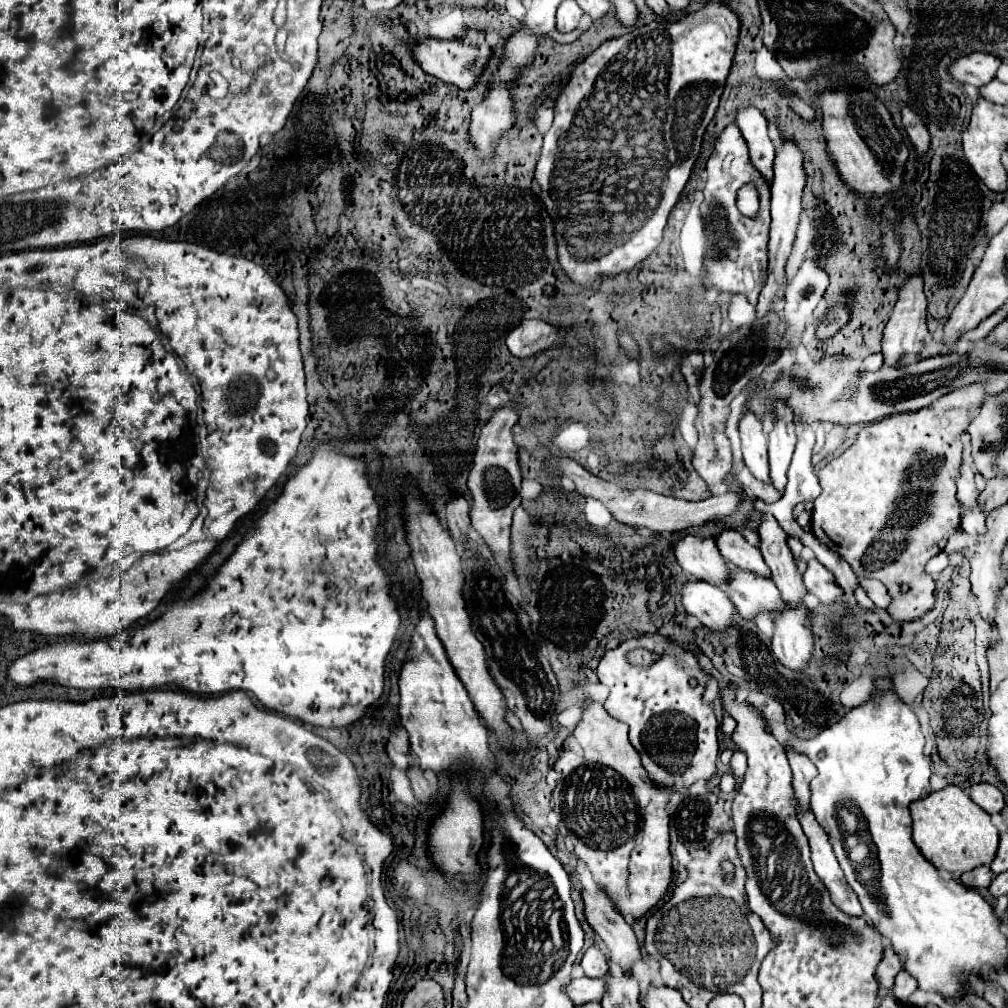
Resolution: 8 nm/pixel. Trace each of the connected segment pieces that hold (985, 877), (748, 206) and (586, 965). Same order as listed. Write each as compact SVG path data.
M987 865L971 869L971 871L967 871L967 873L961 875L961 883L965 883L967 887L973 887L973 889L989 887L991 879L993 879L993 873L991 873L991 869Z
M745 185L739 195L737 195L737 207L743 215L749 215L749 217L755 217L757 209L759 209L759 197L757 197L757 191L753 189L753 185Z
M589 947L585 951L585 955L581 959L581 967L587 977L605 977L609 971L607 957L597 947Z

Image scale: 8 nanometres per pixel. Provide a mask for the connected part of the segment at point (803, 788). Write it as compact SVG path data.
M791 749L787 751L787 759L789 759L789 765L793 769L793 787L795 787L797 799L801 801L803 809L811 811L811 805L809 805L809 783L817 775L817 767L805 755L801 755L797 751L791 751Z

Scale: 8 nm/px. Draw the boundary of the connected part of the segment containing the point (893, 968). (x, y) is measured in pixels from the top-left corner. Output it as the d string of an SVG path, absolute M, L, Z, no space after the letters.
M883 941L883 959L881 959L881 963L877 965L877 971L875 971L875 977L879 981L879 995L891 993L893 979L895 979L897 971L901 971L901 961L893 953L893 949L889 949L889 941Z

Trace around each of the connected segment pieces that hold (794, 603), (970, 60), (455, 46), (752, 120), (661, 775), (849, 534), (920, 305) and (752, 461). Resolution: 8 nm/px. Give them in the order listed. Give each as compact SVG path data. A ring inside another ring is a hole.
M769 513L763 515L759 535L763 543L761 553L765 557L765 563L771 567L773 581L779 587L783 601L791 607L801 607L807 589L803 585L803 571L793 561L795 557L787 545L789 535L783 531L777 519Z
M973 51L973 53L963 53L957 59L953 59L947 71L961 85L981 87L993 79L999 65L1001 65L1001 59L997 59L995 55Z
M467 29L465 39L457 39L457 41L419 39L417 45L413 47L413 55L425 73L429 73L445 83L451 83L459 89L471 89L477 83L479 75L485 71L489 59L493 57L493 47L487 43L485 33Z
M747 107L737 113L737 125L741 129L741 135L747 143L747 147L749 147L749 157L751 157L753 167L771 185L775 149L773 149L773 143L767 135L767 119L761 115L759 109Z
M641 635L609 649L599 661L597 673L601 683L609 687L605 711L629 725L629 741L639 751L653 781L671 789L685 789L699 779L713 777L719 755L719 721L715 709L703 703L709 673L699 665L699 657L691 649L665 637ZM633 647L647 647L659 653L661 659L649 669L631 667L625 653ZM689 677L697 677L699 685L691 687Z
M977 381L977 383L971 383L971 385L965 385L965 387L959 387L959 389L953 389L953 391L949 391L949 393L945 393L945 395L943 395L943 397L939 397L939 399L937 399L937 401L935 401L935 403L931 403L931 405L929 405L929 407L925 407L925 409L919 409L919 411L913 411L913 413L901 413L901 415L893 415L893 417L885 417L885 419L881 419L881 421L877 421L877 423L871 423L871 425L865 425L865 427L863 427L863 429L861 429L861 431L859 431L859 437L857 437L857 441L855 441L855 443L853 443L853 445L851 445L851 447L849 447L849 449L847 449L847 451L845 451L845 453L843 453L843 455L839 455L839 457L837 457L837 459L833 459L833 461L829 461L829 463L827 463L827 465L823 465L823 467L819 467L819 469L817 469L817 477L819 477L819 485L821 485L821 495L819 495L819 497L817 497L817 499L815 499L815 509L813 509L813 515L811 515L811 525L813 525L813 529L815 529L815 533L817 533L817 535L821 535L821 531L823 531L823 533L825 533L825 535L827 535L827 537L829 537L829 539L831 539L831 547L833 547L833 549L835 549L835 551L837 551L837 553L839 553L839 555L841 555L841 557L843 557L843 559L845 559L845 561L847 561L847 563L849 563L849 565L851 565L851 567L853 567L853 571L855 571L855 573L857 573L857 575L863 575L863 577L871 577L871 579L881 579L881 581L883 581L883 583L885 583L885 587L887 587L887 589L889 589L889 595L891 595L891 605L889 605L889 607L887 607L887 613L889 613L889 615L891 615L891 619L895 619L895 621L913 621L913 619L917 619L917 617L921 617L921 615L925 615L925 613L927 613L927 611L931 611L931 609L933 609L933 605L935 605L935 595L933 595L933 593L935 593L935 577L931 577L931 575L927 575L927 573L925 573L925 565L927 565L927 561L929 561L929 559L931 559L931 557L933 557L933 555L937 555L937 553L939 553L939 551L943 551L943 549L945 549L945 545L947 545L947 539L949 539L949 537L951 537L951 535L953 535L953 533L955 533L955 531L957 531L957 529L959 529L959 521L961 521L961 503L959 503L959 501L957 501L957 497L955 497L955 493L957 493L957 485L955 485L955 481L957 481L957 477L959 477L959 467L961 467L961 445L955 445L955 439L957 439L957 435L959 435L959 433L961 433L961 431L963 431L963 427L967 427L967 423L969 423L969 409L971 409L971 407L973 407L973 405L979 405L979 403L981 403L981 401L983 401L983 397L985 397L985 387L987 387L987 383L985 383L985 381ZM911 471L915 471L915 473L917 473L917 475L925 475L925 477L927 477L927 479L929 479L929 481L925 481L925 479L923 479L923 477L917 477L917 481L915 481L915 479L913 479L913 483L911 483L911 481L909 481L909 473L911 473ZM919 517L921 517L921 519L923 519L923 529L915 529L915 521L917 521L917 519L919 519ZM873 541L875 541L875 545L877 545L877 549L869 549L869 545L871 545L871 543L873 543ZM903 583L907 583L907 585L909 585L909 587L911 587L911 589L909 589L909 593L901 593L901 589L899 589L899 587L901 587L901 585L903 585Z
M907 275L905 283L899 287L899 299L895 303L893 315L887 321L887 327L883 331L883 365L891 367L905 367L909 363L927 359L937 355L937 347L933 343L933 337L927 329L927 299L923 295L923 277L921 275Z
M745 411L739 421L739 437L745 465L761 481L771 483L769 463L767 463L767 435L763 433L763 423L753 411Z

